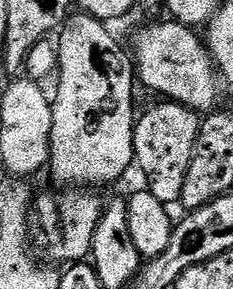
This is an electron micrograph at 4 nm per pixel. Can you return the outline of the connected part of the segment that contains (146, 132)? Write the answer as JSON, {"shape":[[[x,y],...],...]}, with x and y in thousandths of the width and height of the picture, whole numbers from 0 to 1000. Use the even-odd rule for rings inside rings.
{"shape":[[[678,349],[665,370],[644,370],[627,388],[588,401],[575,433],[575,543],[584,554],[588,588],[609,588],[609,606],[627,616],[622,644],[670,682],[670,696],[717,709],[747,709],[781,685],[790,654],[790,612],[815,581],[815,561],[833,540],[833,505],[850,450],[867,429],[854,388],[807,377],[768,356],[725,349]]]}

